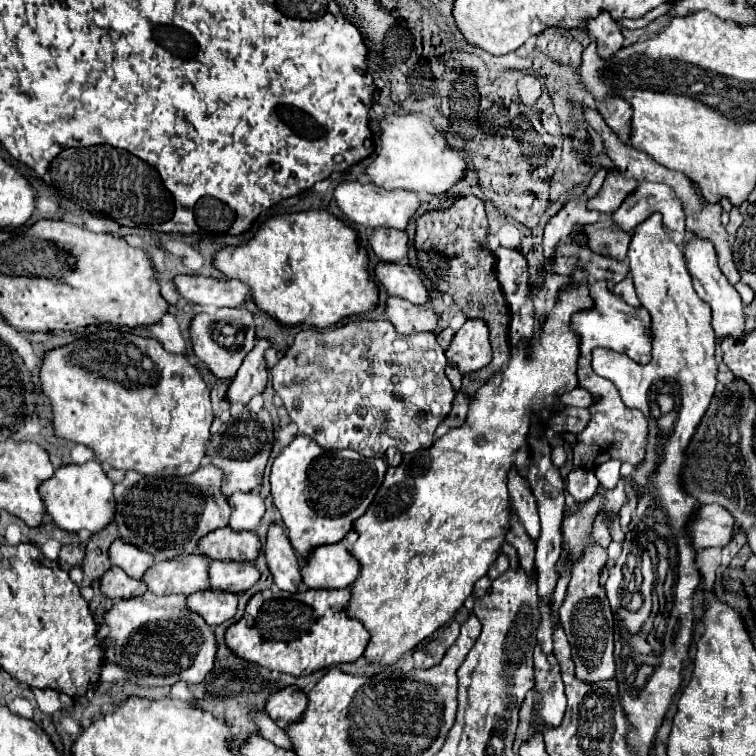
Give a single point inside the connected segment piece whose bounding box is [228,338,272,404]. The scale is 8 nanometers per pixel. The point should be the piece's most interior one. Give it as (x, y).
(252, 377)

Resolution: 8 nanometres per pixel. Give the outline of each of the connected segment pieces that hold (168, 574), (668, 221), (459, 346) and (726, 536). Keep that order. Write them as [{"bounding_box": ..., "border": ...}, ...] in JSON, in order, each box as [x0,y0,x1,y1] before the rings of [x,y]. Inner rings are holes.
[{"bounding_box":[142,554,210,596],"border":[[[188,554],[166,562],[156,562],[142,576],[142,580],[148,586],[148,590],[158,596],[166,596],[166,594],[188,596],[210,588],[208,564],[210,558],[206,554]]]},{"bounding_box":[612,184,684,234],"border":[[[640,184],[638,190],[630,198],[626,198],[622,206],[612,214],[612,220],[630,232],[656,212],[662,214],[664,228],[684,234],[684,214],[680,200],[666,184]]]},{"bounding_box":[446,318,492,374],"border":[[[468,318],[452,338],[446,358],[462,372],[470,374],[484,368],[492,360],[488,342],[488,324],[482,318]]]},{"bounding_box":[688,504,734,550],"border":[[[720,504],[698,508],[696,518],[688,526],[688,534],[696,550],[710,546],[726,546],[734,536],[734,516]]]}]

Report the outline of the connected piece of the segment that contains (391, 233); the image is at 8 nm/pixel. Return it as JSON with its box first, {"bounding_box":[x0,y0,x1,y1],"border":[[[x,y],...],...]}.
{"bounding_box":[370,228,408,262],"border":[[[378,228],[370,238],[372,250],[384,262],[402,262],[408,258],[408,236],[406,232],[392,228]]]}

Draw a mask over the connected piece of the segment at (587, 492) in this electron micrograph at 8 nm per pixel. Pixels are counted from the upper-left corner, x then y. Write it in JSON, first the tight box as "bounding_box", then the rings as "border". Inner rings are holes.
{"bounding_box":[568,468,598,504],"border":[[[574,468],[568,474],[568,492],[572,494],[576,504],[588,502],[598,488],[598,478],[588,468]]]}

